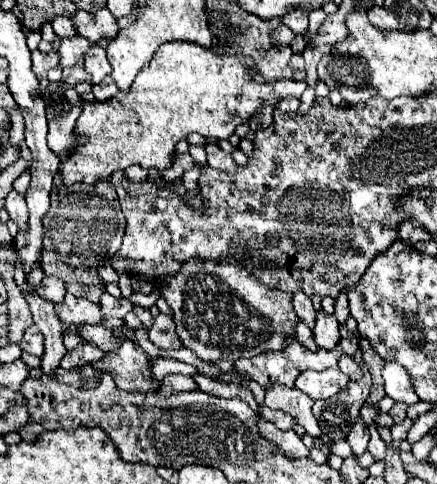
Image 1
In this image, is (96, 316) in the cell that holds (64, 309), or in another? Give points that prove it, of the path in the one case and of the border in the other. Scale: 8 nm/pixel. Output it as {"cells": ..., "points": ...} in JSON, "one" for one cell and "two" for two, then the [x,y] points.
{"cells":"one","points":[[72,316]]}

